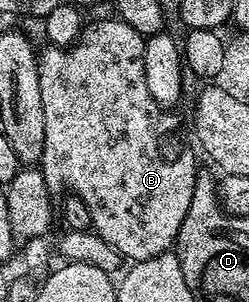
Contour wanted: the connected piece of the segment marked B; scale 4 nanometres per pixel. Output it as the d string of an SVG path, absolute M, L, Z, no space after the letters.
M120 19L113 21L97 21L94 25L86 24L81 30L81 36L71 45L59 46L46 44L37 54L39 67L39 91L43 95L43 127L45 128L45 150L39 162L43 179L47 179L50 194L64 194L68 191L72 196L83 199L87 203L87 211L91 211L92 232L98 233L115 251L121 253L122 258L130 262L146 261L160 253L170 252L177 244L179 227L183 227L183 219L187 216L187 207L191 207L191 195L195 195L195 183L199 176L197 157L194 146L181 138L181 129L172 117L170 110L155 103L151 99L151 91L147 91L147 75L143 75L143 51L145 37L135 31L127 22Z

